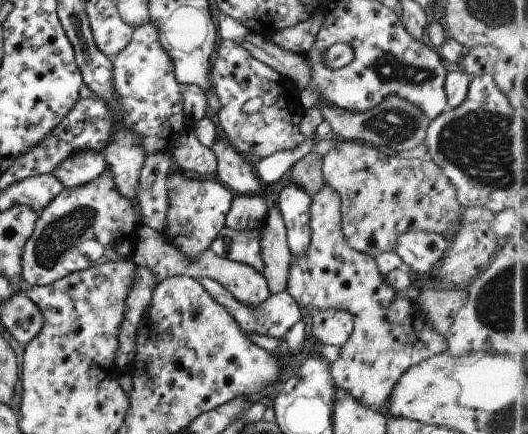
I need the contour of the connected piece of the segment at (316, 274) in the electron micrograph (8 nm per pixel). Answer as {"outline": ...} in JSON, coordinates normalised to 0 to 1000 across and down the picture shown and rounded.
{"outline":[[[616,424],[600,447],[593,447],[587,475],[589,544],[578,585],[559,588],[547,618],[542,671],[563,696],[566,710],[581,719],[623,714],[627,705],[657,705],[670,728],[670,758],[661,783],[644,800],[642,825],[625,841],[625,855],[638,892],[657,899],[676,926],[688,935],[725,947],[744,903],[744,889],[759,864],[782,841],[826,816],[848,809],[847,779],[835,774],[809,737],[809,719],[797,714],[790,689],[782,691],[767,677],[754,677],[735,657],[705,590],[669,576],[657,562],[646,521],[646,468],[640,442]]]}

